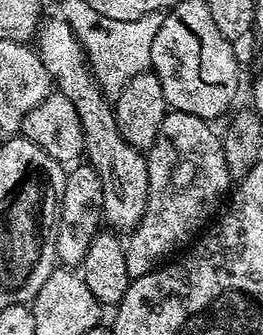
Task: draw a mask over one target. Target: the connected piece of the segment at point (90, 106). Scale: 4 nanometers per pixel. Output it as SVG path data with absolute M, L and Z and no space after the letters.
M61 18L49 20L47 19L36 33L36 51L57 91L62 92L68 102L72 102L76 114L82 120L84 156L100 174L100 182L104 186L102 211L105 223L114 230L133 230L142 221L150 197L146 156L139 149L132 147L124 138L124 134L120 134L120 126L114 117L111 101L94 81L86 51L69 24Z

